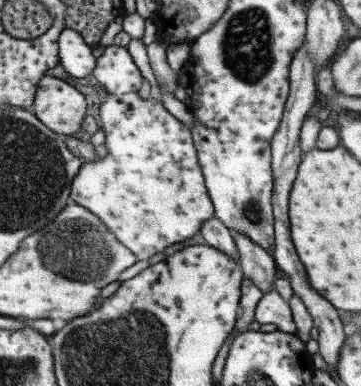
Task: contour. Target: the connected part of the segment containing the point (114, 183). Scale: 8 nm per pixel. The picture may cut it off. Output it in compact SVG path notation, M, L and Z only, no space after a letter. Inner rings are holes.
M107 91L104 101L98 105L98 114L105 133L104 145L109 153L95 161L83 163L73 180L71 194L73 202L98 215L138 260L147 260L168 246L190 240L192 236L200 234L204 222L215 216L215 206L206 186L190 128L184 126L163 103L156 102L151 94L149 91L144 99L138 93Z

